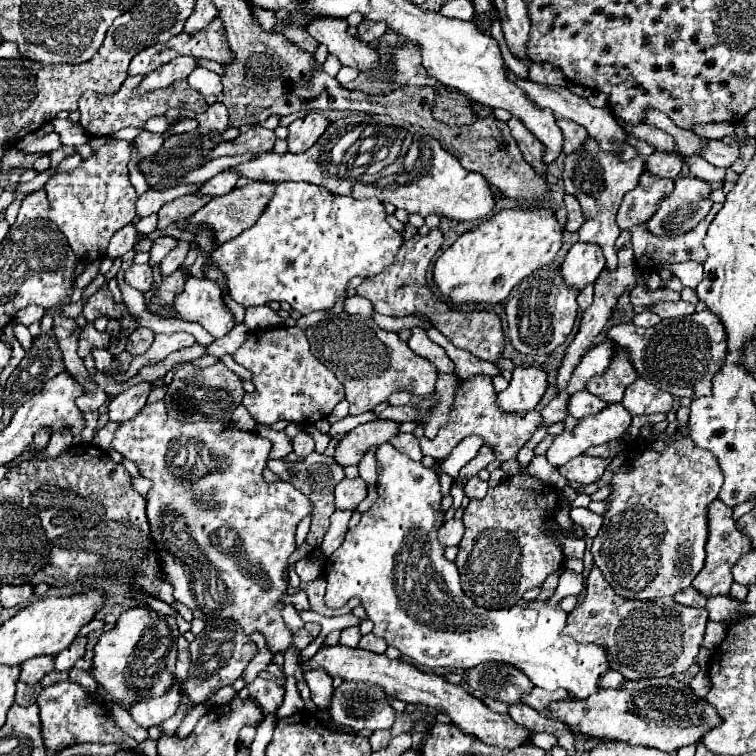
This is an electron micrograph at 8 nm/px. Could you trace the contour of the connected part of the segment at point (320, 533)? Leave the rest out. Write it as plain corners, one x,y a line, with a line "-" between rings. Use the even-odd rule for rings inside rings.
312,452
310,456
306,456
304,460
300,462
286,462
286,460
268,460
268,468
284,482
294,482
296,488
300,488
314,504
314,510
312,510
312,526
310,526
310,532
308,532
308,546
312,550
320,548
322,540
324,540
324,534
330,526
330,516
334,514
336,506
334,506
334,488
340,480
344,480
344,470
340,464
336,464
334,458
326,456
326,454
318,454
318,452

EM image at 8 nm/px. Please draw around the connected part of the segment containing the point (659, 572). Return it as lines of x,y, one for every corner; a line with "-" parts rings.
678,430
676,432
676,439
664,452
650,452
648,446
632,446
628,450
628,464
624,464
612,478
612,494
610,494
610,510
604,514
604,526
600,528
598,536
594,538
592,542
592,556
594,556
594,562
596,566
602,570
606,582
614,588
616,594
624,596
624,598
630,598
630,600
654,600
654,598
664,598
664,596
674,596
676,592
692,586
692,580
698,576
698,572
704,568
704,544
706,544
706,538
708,538
708,504
718,496
720,492
720,486
722,486
722,472
720,472
720,466
716,462
716,456
712,456
712,452
708,450
702,450
702,448
696,448
696,444
692,442
690,436
684,436
684,434
678,436

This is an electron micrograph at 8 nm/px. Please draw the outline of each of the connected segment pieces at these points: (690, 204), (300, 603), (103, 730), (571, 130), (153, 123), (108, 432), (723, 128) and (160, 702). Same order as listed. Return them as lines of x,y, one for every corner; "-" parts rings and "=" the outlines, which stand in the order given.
686,176
676,180
670,196
658,204
658,210
646,222
648,232
656,236
678,236
690,232
710,212
710,192
712,186
700,178
=
298,590
294,596
292,596
292,594
283,594
282,598
284,603
294,604
298,612
304,610
304,608
310,608
310,604
308,604
308,596
306,596
304,590
=
58,682
38,696
38,706
40,706
40,718
42,718
42,736
46,742
46,748
50,752
60,752
68,746
80,744
80,742
100,742
100,744
126,744
126,748
136,748
138,744
126,736
112,720
108,708
88,696
82,686
74,682
=
558,120
558,126
564,132
564,154
576,152
588,140
588,132
584,128
580,128
576,122
=
154,116
154,118
150,118
150,120
144,124
144,128
146,128
146,130
158,132
158,134
166,132
166,130
168,130
168,126
170,126
170,122
168,122
164,116
=
108,422
102,430
98,430
96,432
96,436
94,436
94,444
98,446
98,448
104,448
104,450
110,450
110,442
112,442
112,438
114,438
114,432
118,430
118,426
114,426
114,422
=
718,122
718,124
706,124
706,126
694,126
694,134
704,138
724,138
724,136
736,136
734,124
730,122
=
174,684
162,698
146,698
136,702
132,706
130,716
134,718
134,722
138,722
142,728
148,730
150,726
160,726
170,716
174,716
178,704
180,704
180,686

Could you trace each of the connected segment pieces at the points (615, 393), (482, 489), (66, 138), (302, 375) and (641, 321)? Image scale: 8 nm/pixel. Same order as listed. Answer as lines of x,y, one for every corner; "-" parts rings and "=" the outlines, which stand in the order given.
618,348
608,372
604,372
602,376
594,376
588,382
588,392
606,400
608,404
614,404
614,402
622,400
626,386
632,384
634,380
636,380
636,372
630,364
630,358
628,358
626,350
=
478,476
470,478
464,486
464,494
468,498
484,498
486,496
486,490
488,490
488,482
482,482
=
54,119
51,121
54,130
60,134
63,145
77,147
88,142
88,136
80,123
73,123
69,119
=
296,326
264,329
250,334
244,346
236,350
234,360
252,372
252,384
256,390
244,394
242,404
258,424
270,426
278,420
296,424
318,422
326,418
340,400
344,400
342,382
312,356
306,332
=
642,312
642,314
636,314
634,316
634,324
636,326
654,326
654,324
658,324
662,318
660,316
656,316
656,314
652,314
652,312

